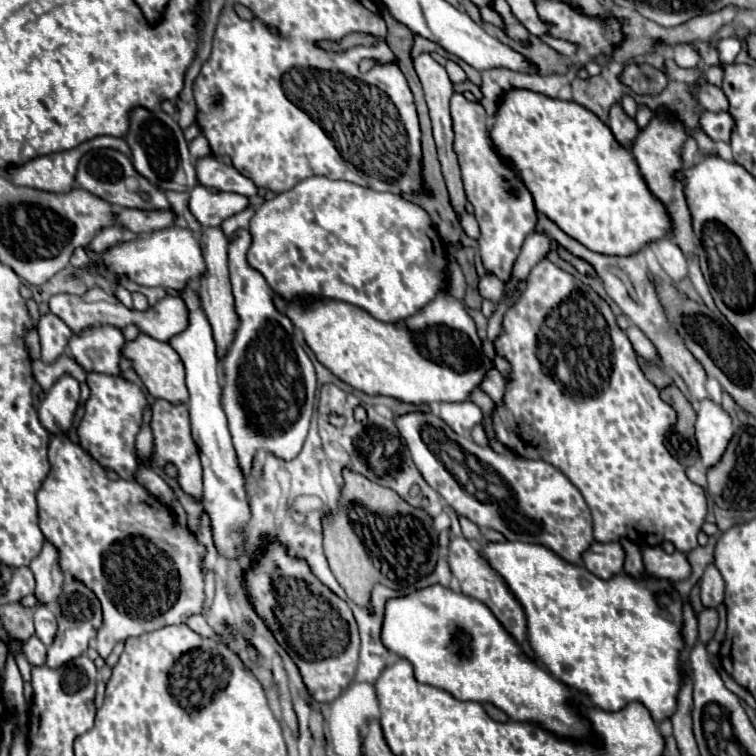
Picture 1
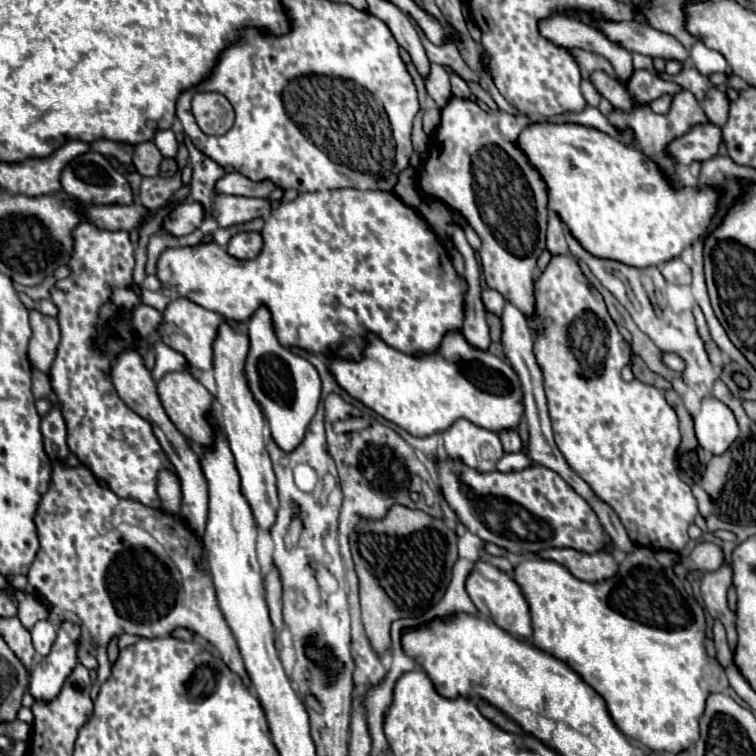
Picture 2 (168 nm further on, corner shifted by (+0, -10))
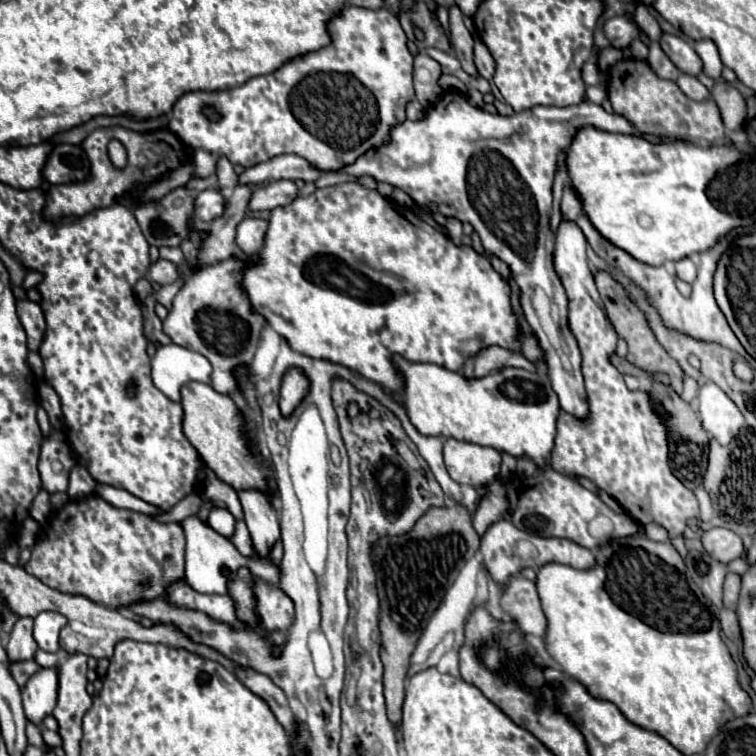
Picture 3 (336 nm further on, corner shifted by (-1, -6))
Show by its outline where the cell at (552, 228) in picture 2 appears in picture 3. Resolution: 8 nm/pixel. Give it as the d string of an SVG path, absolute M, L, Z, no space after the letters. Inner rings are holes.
M565 186L563 198L561 198L561 218L575 220L581 214L583 214L583 210L579 206L579 198L575 198L575 192L571 190L571 186Z

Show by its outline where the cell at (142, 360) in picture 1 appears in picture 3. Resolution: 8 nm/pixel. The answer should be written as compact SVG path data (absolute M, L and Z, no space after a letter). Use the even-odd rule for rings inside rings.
M187 382L181 388L181 406L183 406L183 432L193 448L199 452L203 462L223 478L223 482L235 486L235 490L261 488L267 490L269 464L263 454L251 452L247 440L241 432L239 408L227 394L215 392L209 384Z

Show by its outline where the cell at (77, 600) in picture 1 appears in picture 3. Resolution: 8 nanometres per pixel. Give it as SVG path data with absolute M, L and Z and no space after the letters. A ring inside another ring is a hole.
M41 668L29 678L29 682L23 688L23 708L27 720L41 724L41 720L53 712L57 704L57 688L57 668Z

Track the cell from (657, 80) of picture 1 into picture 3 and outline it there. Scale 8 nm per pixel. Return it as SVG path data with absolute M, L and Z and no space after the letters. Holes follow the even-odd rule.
M681 74L677 78L677 86L691 98L691 100L705 100L705 98L711 98L709 96L709 90L691 74Z

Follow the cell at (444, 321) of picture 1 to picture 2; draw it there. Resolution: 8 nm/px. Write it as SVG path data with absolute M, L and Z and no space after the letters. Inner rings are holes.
M448 332L440 350L430 356L406 356L400 350L388 346L374 334L368 334L368 344L364 350L364 358L354 364L340 358L332 358L330 370L336 382L356 400L372 408L376 414L384 416L386 420L398 424L406 432L424 438L436 432L444 432L450 428L458 418L466 418L472 424L486 428L490 432L504 432L504 430L518 430L520 422L524 420L524 392L520 380L512 366L502 362L500 358L492 356L490 352L482 352L472 348L460 332Z

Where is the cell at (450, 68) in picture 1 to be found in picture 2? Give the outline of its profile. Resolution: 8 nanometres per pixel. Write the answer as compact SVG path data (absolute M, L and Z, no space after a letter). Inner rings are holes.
M451 74L450 84L453 96L467 99L471 95L471 91L468 84L459 76Z

